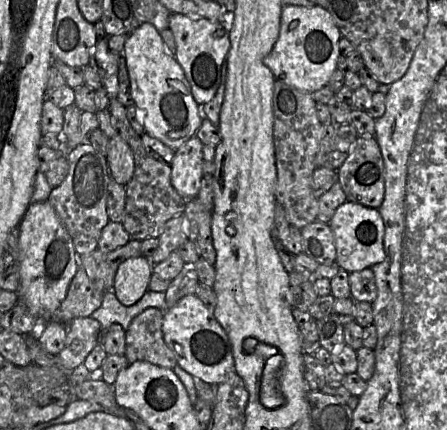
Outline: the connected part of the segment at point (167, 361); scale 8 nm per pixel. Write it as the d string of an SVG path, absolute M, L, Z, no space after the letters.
M147 308L137 315L125 331L125 357L129 364L146 361L154 365L173 369L177 365L174 353L163 339L163 311Z

